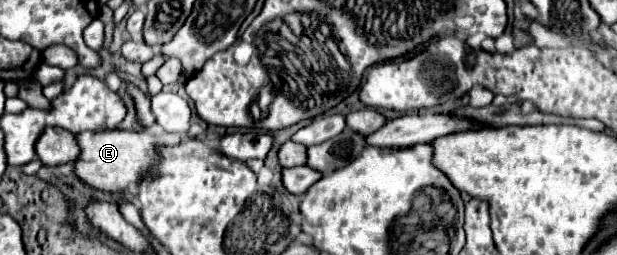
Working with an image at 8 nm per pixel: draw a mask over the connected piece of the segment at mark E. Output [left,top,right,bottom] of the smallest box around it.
[74,131,182,193]

